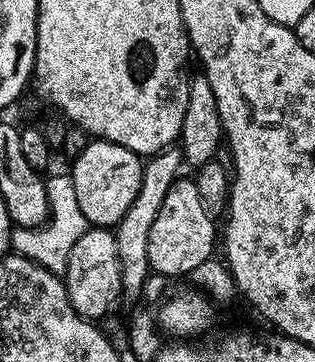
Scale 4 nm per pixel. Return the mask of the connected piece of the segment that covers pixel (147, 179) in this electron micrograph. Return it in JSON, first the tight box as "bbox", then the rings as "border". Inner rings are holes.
{"bbox":[114,147,182,297],"border":[[[179,147],[164,148],[154,156],[144,160],[142,170],[142,184],[138,186],[138,194],[134,202],[130,202],[130,210],[122,214],[122,218],[114,226],[116,242],[118,244],[118,262],[122,276],[121,289],[132,296],[139,297],[143,290],[150,269],[148,267],[148,239],[150,230],[154,227],[154,218],[158,218],[158,209],[170,191],[170,186],[181,175],[182,157]]]}

